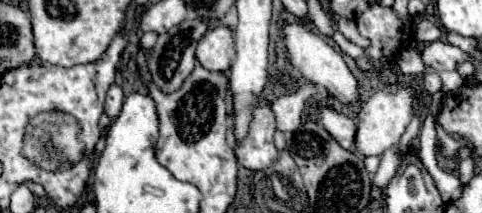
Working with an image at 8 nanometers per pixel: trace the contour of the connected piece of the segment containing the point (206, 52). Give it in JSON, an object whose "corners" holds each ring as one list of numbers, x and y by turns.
{"corners":[[218,26,208,30,196,48,196,60,210,72,226,72,234,56,232,30]]}

